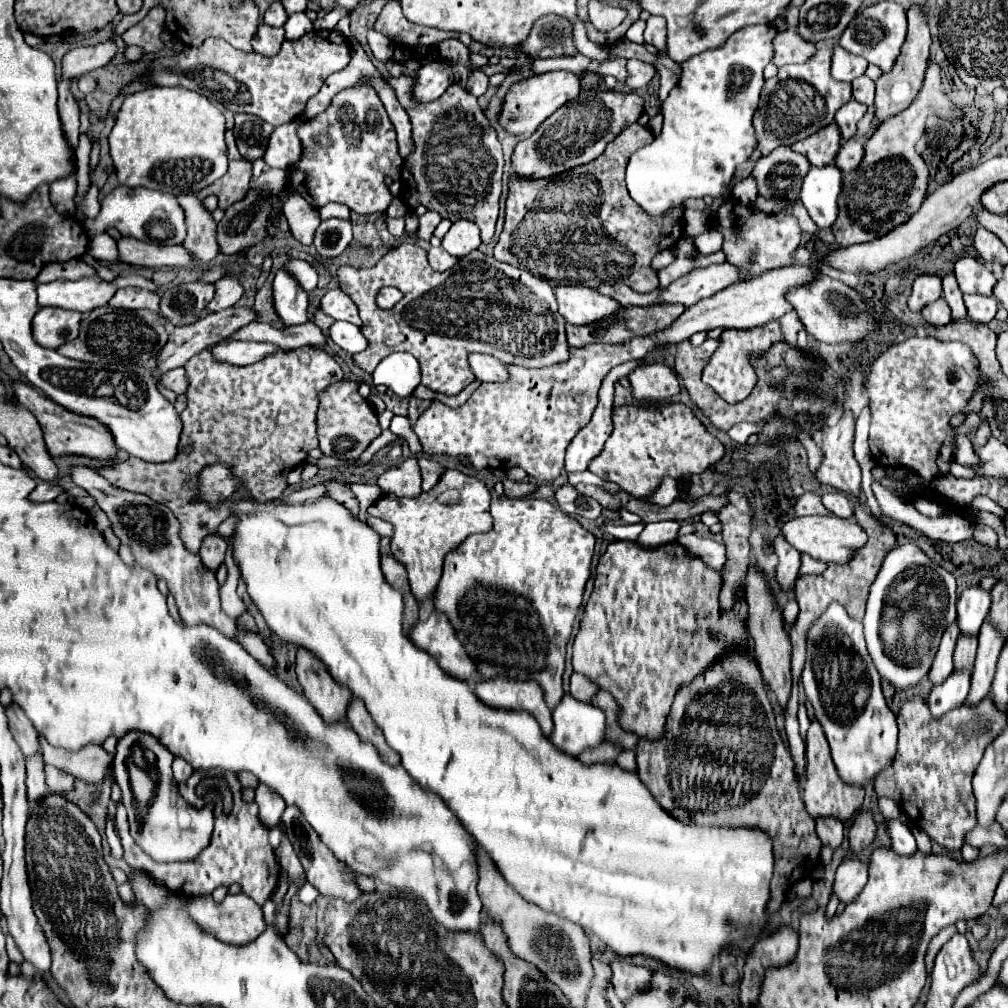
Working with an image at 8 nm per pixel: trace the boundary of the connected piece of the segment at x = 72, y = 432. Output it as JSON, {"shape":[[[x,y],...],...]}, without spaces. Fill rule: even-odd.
{"shape":[[[13,382],[13,394],[15,394],[15,400],[21,406],[25,406],[37,418],[37,422],[43,430],[43,440],[45,440],[47,452],[51,456],[83,454],[83,456],[99,458],[99,460],[113,460],[115,458],[115,454],[117,454],[115,440],[111,440],[111,432],[101,422],[97,422],[93,418],[87,418],[87,416],[67,412],[63,406],[55,404],[51,398],[43,396],[33,386],[23,384],[23,382]]]}

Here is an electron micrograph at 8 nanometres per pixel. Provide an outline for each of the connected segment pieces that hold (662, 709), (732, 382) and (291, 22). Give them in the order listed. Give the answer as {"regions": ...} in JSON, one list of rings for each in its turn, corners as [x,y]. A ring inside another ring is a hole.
{"regions":[[[[615,540],[607,546],[607,550],[601,554],[599,564],[597,564],[597,578],[595,578],[595,590],[587,602],[583,620],[581,620],[581,628],[575,636],[573,642],[573,670],[583,674],[585,678],[589,678],[593,684],[597,684],[599,690],[609,692],[615,702],[619,704],[619,726],[627,732],[637,734],[639,738],[647,738],[647,740],[659,740],[665,734],[665,720],[667,714],[671,710],[675,692],[683,686],[683,684],[691,684],[691,680],[695,680],[695,676],[703,674],[719,656],[723,656],[723,652],[727,652],[727,648],[735,648],[735,644],[739,644],[739,648],[749,648],[749,632],[747,632],[747,616],[741,614],[741,602],[743,598],[737,594],[735,596],[735,604],[731,610],[723,610],[719,606],[719,592],[721,592],[721,584],[723,584],[723,576],[721,572],[715,572],[713,568],[709,568],[707,564],[703,564],[703,560],[699,560],[697,556],[691,556],[687,552],[687,548],[683,548],[679,542],[669,542],[657,548],[643,548],[637,542],[627,542],[627,540]],[[717,622],[725,624],[725,636],[719,636],[715,632]]],[[[769,322],[755,330],[725,330],[719,338],[719,348],[711,356],[711,362],[707,364],[707,368],[703,370],[703,382],[709,384],[725,402],[745,400],[757,384],[757,374],[751,364],[751,358],[761,356],[763,352],[767,352],[767,348],[771,348],[771,344],[777,344],[777,342],[785,342],[779,322],[775,322],[775,326],[773,322]]],[[[299,12],[299,14],[291,14],[283,28],[285,28],[285,38],[287,40],[297,40],[303,34],[313,30],[313,22],[307,18],[305,12]]]]}

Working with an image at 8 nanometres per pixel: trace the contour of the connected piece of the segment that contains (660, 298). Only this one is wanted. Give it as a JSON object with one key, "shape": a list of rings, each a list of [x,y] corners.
{"shape":[[[717,264],[717,266],[707,266],[707,268],[699,268],[699,270],[693,270],[691,274],[671,282],[667,288],[657,288],[655,292],[645,292],[645,294],[639,294],[631,288],[627,288],[625,284],[601,284],[599,286],[599,292],[601,294],[607,294],[611,298],[615,298],[621,306],[655,306],[655,304],[681,304],[685,308],[697,304],[699,300],[703,298],[709,298],[713,294],[717,294],[719,290],[731,286],[739,282],[739,270],[731,264]]]}

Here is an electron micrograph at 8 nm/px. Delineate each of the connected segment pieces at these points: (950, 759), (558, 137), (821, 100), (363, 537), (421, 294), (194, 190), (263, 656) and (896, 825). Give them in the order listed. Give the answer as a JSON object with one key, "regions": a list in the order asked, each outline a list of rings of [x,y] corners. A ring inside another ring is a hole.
{"regions":[[[[915,696],[907,700],[897,714],[897,754],[889,768],[875,778],[877,796],[895,800],[939,846],[953,852],[959,850],[965,842],[965,834],[977,824],[971,778],[985,748],[999,736],[1005,724],[1007,716],[995,708],[995,704],[961,706],[935,720],[927,708],[927,698]]],[[[587,90],[553,112],[537,132],[521,140],[513,154],[513,172],[525,178],[549,178],[587,164],[603,154],[605,146],[643,114],[643,98],[607,90]]],[[[819,46],[815,56],[803,64],[787,64],[781,66],[777,76],[765,80],[759,108],[753,116],[753,128],[757,136],[757,150],[761,156],[771,154],[779,146],[791,146],[827,124],[833,122],[835,112],[851,100],[851,84],[837,82],[829,68],[831,68],[831,46]]],[[[209,464],[197,474],[195,484],[195,496],[193,502],[205,502],[209,508],[219,508],[221,504],[231,502],[231,512],[237,516],[235,530],[231,534],[231,546],[233,546],[233,560],[239,566],[241,580],[247,586],[247,594],[253,600],[253,604],[259,608],[261,616],[265,618],[271,632],[275,632],[283,642],[293,642],[297,646],[303,646],[311,650],[319,660],[331,668],[331,676],[339,680],[339,684],[347,686],[355,696],[359,696],[365,702],[367,712],[375,720],[375,724],[383,730],[387,744],[399,752],[403,768],[409,772],[409,776],[423,788],[439,794],[443,802],[457,814],[457,818],[463,822],[465,830],[479,840],[481,848],[485,848],[487,856],[491,856],[493,864],[501,872],[501,876],[531,904],[537,904],[545,912],[553,912],[557,916],[563,916],[585,930],[591,930],[597,934],[615,954],[629,956],[629,954],[649,954],[659,958],[671,968],[689,970],[693,974],[703,974],[707,966],[711,966],[713,958],[723,952],[723,944],[733,944],[743,940],[745,936],[759,934],[761,926],[765,924],[765,906],[769,900],[769,882],[773,876],[773,848],[771,838],[761,832],[759,828],[713,828],[713,826],[695,826],[695,824],[683,824],[675,818],[671,818],[647,792],[643,782],[637,774],[621,770],[617,764],[591,764],[583,766],[577,758],[567,756],[559,752],[539,730],[537,720],[527,712],[515,712],[515,710],[497,710],[487,708],[481,704],[471,686],[467,682],[461,682],[437,666],[435,658],[431,658],[427,652],[419,650],[405,634],[403,634],[403,598],[399,590],[395,590],[391,584],[387,584],[381,568],[379,568],[379,540],[381,536],[367,524],[355,518],[343,504],[321,496],[311,504],[283,504],[281,500],[269,500],[259,502],[255,500],[239,482],[239,478],[231,472],[231,466],[227,464]]],[[[399,244],[393,250],[389,250],[373,268],[367,270],[355,270],[351,266],[341,266],[337,270],[337,278],[341,282],[343,292],[347,292],[353,302],[359,308],[363,326],[361,332],[369,340],[369,348],[365,352],[359,352],[353,356],[355,364],[365,370],[373,372],[375,366],[393,352],[409,352],[413,354],[423,372],[421,384],[443,392],[449,396],[459,394],[469,382],[473,382],[473,374],[467,364],[467,354],[481,352],[491,354],[497,360],[505,364],[521,364],[525,368],[543,368],[551,364],[559,364],[567,360],[569,344],[565,336],[565,320],[557,312],[555,294],[547,280],[533,276],[531,272],[523,268],[515,268],[509,264],[501,264],[491,256],[485,256],[483,252],[475,250],[463,260],[447,270],[447,272],[435,272],[427,262],[427,252],[417,244]],[[385,286],[393,286],[403,292],[403,298],[393,308],[379,308],[375,298],[377,292]]],[[[153,86],[125,96],[109,136],[109,146],[117,178],[121,184],[129,188],[145,186],[163,194],[181,196],[181,194],[199,194],[205,186],[213,184],[227,172],[227,148],[223,136],[225,136],[225,118],[205,96],[181,86],[175,88]]],[[[241,632],[239,634],[239,644],[243,644],[243,648],[255,658],[259,660],[259,664],[263,664],[265,668],[275,668],[275,656],[271,656],[271,650],[265,646],[265,642],[261,640],[259,634],[253,632]]],[[[887,820],[887,834],[891,838],[893,850],[899,852],[901,856],[911,856],[917,852],[917,844],[911,830],[899,820]]]]}

